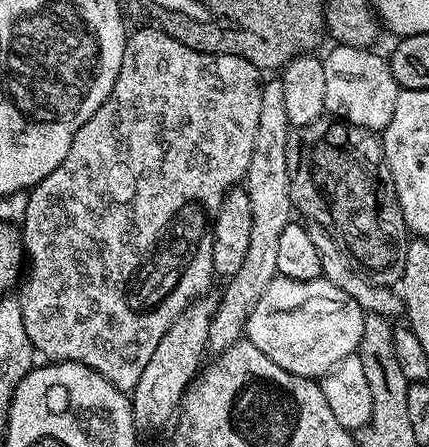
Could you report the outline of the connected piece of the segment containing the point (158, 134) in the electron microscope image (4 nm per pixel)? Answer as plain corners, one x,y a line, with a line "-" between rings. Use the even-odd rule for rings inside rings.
160,27
153,28
138,29
135,33
133,30
127,36
124,63
120,63
120,75
116,75
116,83
112,83
108,99
104,99
92,119
88,119
88,123
84,123
84,127
76,131
72,147
68,147
68,155
64,155
64,163
60,163
60,167
56,167
52,175
48,175
39,185
29,190
28,211
20,223
22,247
28,268
17,286
16,296
20,303
20,319
24,319
24,331
28,333
35,354
42,356
43,353
46,356
43,358
50,363
80,363
104,375
108,383
123,391
133,391
136,383
140,383
140,375
144,375
144,367
148,367
148,359
152,359
152,351
156,351
168,327
176,323
179,315
192,302
211,292
210,284
216,281
212,263
214,217
220,211
220,203
224,203
224,195
235,188
248,171
259,126
263,86
263,82
258,81
259,69
248,63
248,59
223,53
201,53
180,43

